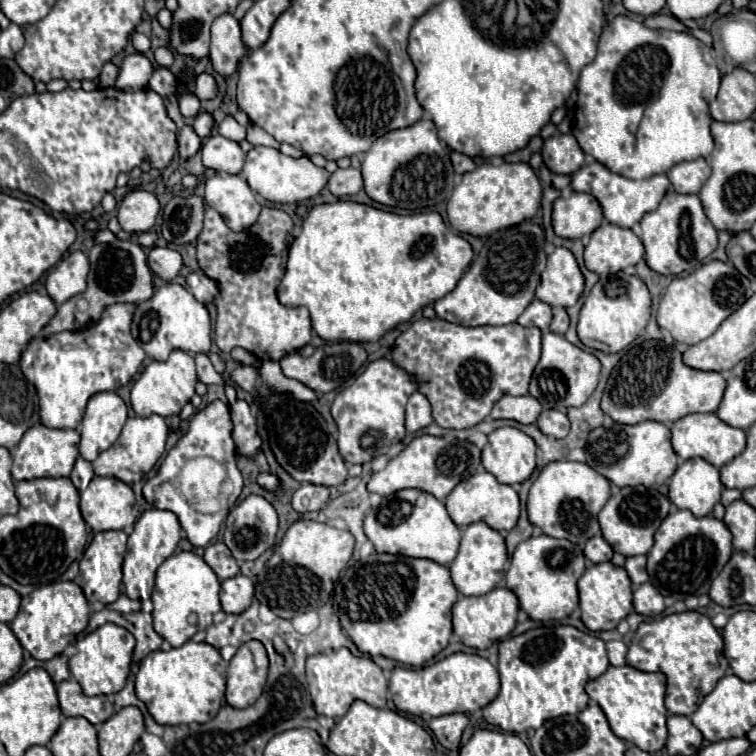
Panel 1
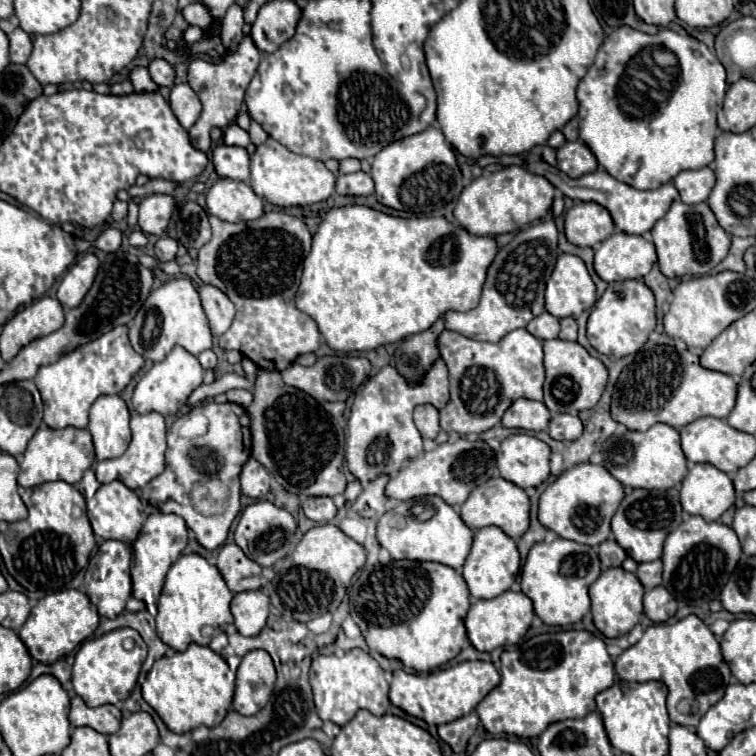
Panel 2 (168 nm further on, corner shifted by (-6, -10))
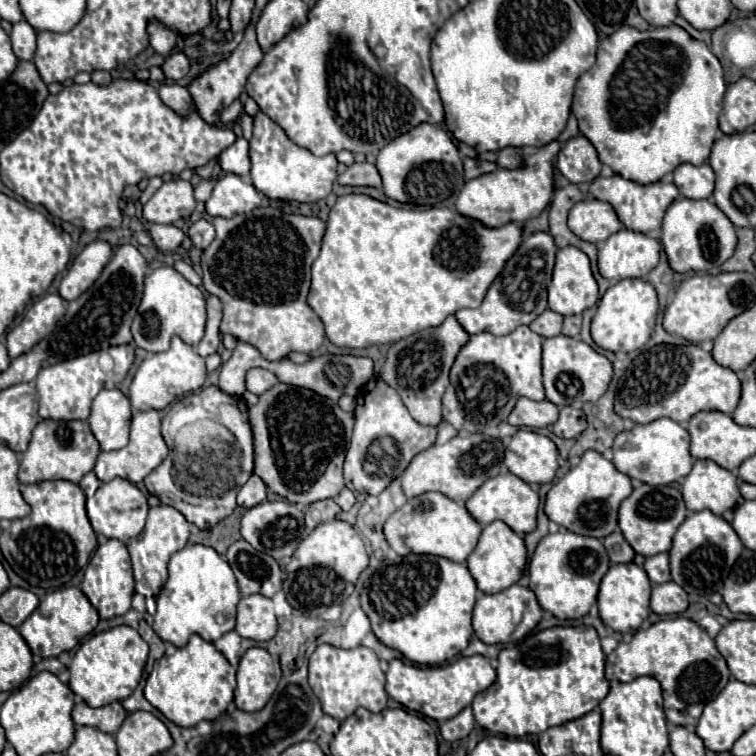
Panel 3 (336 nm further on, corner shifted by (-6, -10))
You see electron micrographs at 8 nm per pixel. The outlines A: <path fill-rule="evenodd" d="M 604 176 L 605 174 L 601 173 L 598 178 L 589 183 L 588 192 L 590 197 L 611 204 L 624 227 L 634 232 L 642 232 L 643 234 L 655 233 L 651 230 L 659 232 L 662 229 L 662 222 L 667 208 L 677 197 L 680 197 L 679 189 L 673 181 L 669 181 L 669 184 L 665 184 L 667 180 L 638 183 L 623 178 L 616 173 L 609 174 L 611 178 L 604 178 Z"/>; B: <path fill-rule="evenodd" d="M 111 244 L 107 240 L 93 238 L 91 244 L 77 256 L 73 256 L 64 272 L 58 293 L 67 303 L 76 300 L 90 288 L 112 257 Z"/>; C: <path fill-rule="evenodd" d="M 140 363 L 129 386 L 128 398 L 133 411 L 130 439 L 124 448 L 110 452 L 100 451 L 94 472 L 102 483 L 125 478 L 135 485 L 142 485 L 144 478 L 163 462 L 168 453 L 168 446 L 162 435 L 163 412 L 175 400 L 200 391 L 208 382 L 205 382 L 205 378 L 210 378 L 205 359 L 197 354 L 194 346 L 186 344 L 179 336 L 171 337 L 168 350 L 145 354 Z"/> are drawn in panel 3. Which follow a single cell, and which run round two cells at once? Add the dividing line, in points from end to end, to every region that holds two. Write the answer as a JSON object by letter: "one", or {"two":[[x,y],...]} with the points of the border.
{"A":"one","B":"one","C":{"two":[[133,412],[135,410],[151,408],[162,412]]}}

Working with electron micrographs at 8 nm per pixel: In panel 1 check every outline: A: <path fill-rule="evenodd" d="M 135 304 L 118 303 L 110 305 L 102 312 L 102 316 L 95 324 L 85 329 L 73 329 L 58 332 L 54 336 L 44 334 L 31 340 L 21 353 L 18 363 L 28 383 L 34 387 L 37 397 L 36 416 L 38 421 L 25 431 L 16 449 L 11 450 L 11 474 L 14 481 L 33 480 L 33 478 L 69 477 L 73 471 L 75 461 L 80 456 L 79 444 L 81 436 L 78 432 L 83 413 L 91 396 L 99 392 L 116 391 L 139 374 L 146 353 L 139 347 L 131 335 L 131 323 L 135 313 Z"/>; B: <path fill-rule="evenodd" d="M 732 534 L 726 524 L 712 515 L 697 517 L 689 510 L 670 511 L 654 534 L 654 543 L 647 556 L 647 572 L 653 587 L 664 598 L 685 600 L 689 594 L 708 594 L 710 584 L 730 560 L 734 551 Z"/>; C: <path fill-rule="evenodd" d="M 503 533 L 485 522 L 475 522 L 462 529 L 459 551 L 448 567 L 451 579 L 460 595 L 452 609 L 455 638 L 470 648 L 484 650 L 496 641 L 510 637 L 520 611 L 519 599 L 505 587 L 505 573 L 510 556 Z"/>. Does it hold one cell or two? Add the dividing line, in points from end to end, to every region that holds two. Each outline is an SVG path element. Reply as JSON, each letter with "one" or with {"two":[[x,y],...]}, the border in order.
{"A":{"two":[[38,421],[49,427],[77,429]]},"B":"one","C":{"two":[[502,584],[500,583],[480,595],[460,595]]}}

